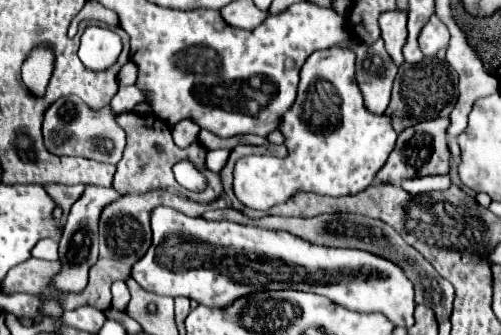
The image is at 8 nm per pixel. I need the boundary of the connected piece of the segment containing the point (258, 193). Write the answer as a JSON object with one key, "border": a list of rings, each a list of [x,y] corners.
{"border":[[[329,47],[325,51],[315,51],[313,55],[309,55],[309,59],[301,69],[297,99],[293,107],[283,115],[279,123],[279,131],[285,137],[287,157],[279,159],[279,157],[253,155],[253,157],[241,157],[237,161],[233,193],[249,209],[269,211],[273,205],[281,205],[301,191],[329,195],[329,197],[361,193],[373,183],[377,171],[385,165],[389,153],[393,151],[397,139],[397,133],[393,131],[387,115],[375,115],[365,109],[361,91],[355,81],[355,55],[349,49],[337,49],[337,47]]]}

